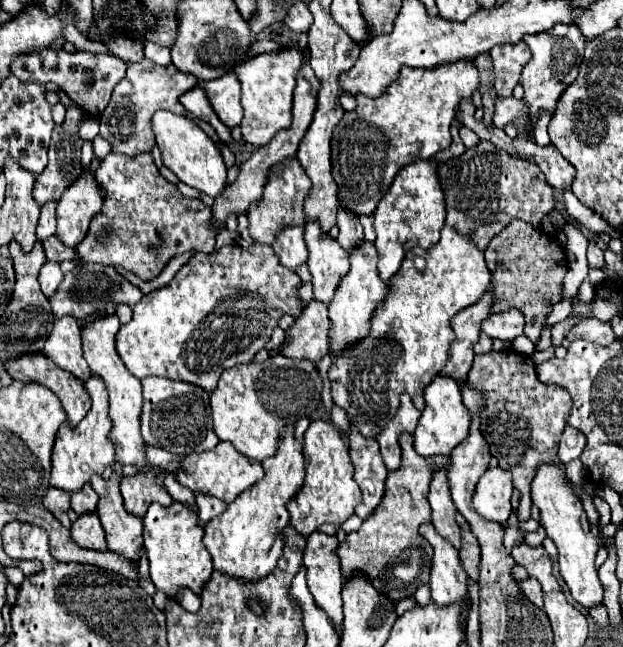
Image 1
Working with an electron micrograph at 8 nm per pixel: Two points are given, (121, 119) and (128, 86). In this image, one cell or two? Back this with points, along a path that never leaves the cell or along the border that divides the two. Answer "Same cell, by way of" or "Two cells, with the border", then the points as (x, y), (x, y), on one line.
Same cell, by way of (116, 94)

